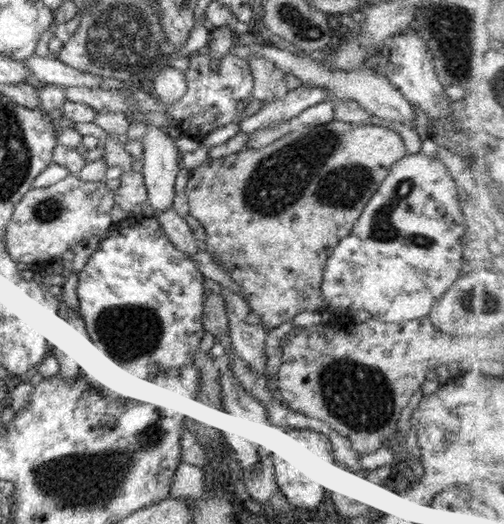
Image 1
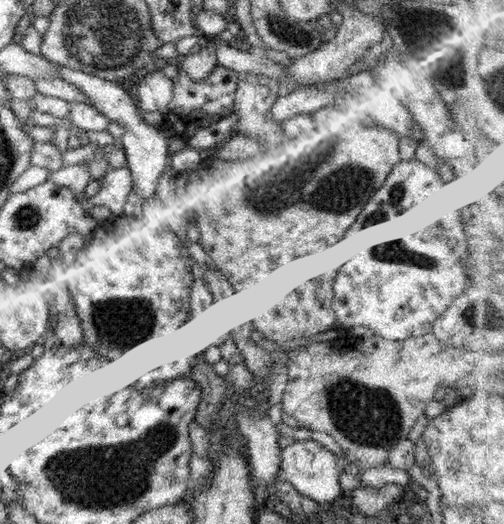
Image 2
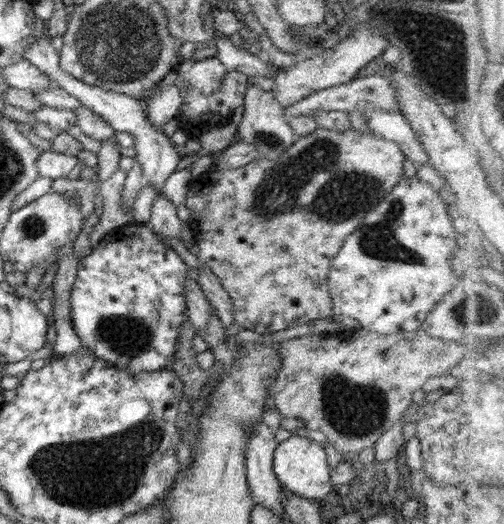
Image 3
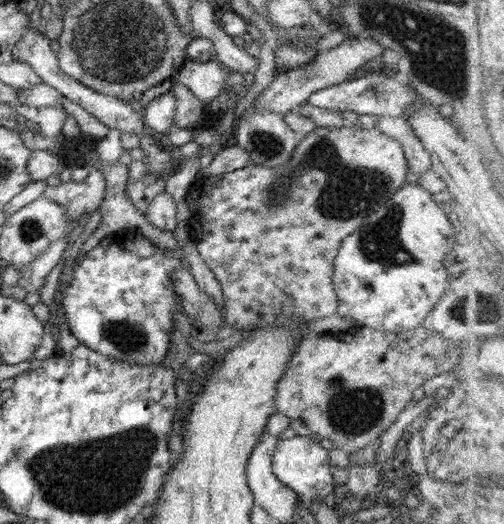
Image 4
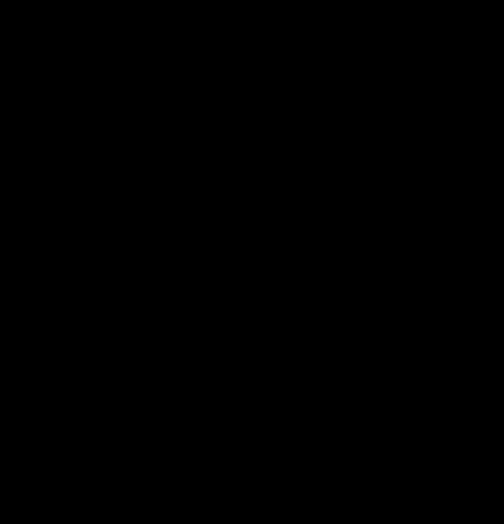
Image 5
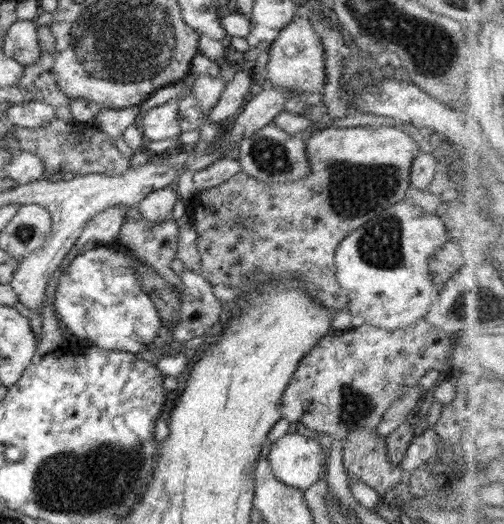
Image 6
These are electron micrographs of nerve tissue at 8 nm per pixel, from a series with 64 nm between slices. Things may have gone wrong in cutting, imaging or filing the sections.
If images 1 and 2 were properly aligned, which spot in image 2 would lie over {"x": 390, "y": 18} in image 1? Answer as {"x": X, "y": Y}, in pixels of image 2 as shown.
{"x": 374, "y": 24}

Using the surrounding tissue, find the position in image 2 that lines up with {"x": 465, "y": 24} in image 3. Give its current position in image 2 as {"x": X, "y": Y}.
{"x": 456, "y": 20}

